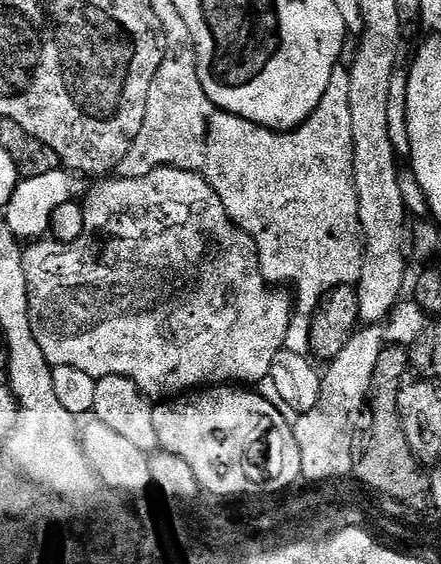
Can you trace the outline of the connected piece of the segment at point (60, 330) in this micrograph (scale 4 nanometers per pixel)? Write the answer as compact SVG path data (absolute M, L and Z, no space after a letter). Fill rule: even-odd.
M160 166L154 172L150 172L141 178L121 178L119 176L108 176L96 187L89 189L82 199L84 208L84 234L78 236L78 240L73 242L57 242L55 240L36 240L32 247L24 250L24 271L26 272L26 284L28 285L28 312L30 314L30 328L34 334L34 340L38 348L42 348L42 356L46 356L49 366L65 366L66 368L78 368L81 372L86 372L86 376L91 378L105 378L106 376L126 376L131 382L142 391L144 397L149 400L168 400L173 396L183 395L185 392L195 391L197 388L207 388L209 386L218 386L221 384L257 384L262 379L272 373L274 356L284 349L286 332L292 323L294 313L294 302L291 297L283 294L283 289L273 288L270 283L262 276L260 271L260 254L256 250L254 240L240 226L235 226L232 217L226 212L222 200L210 188L210 184L200 174L195 174L192 170L180 170L176 166Z

